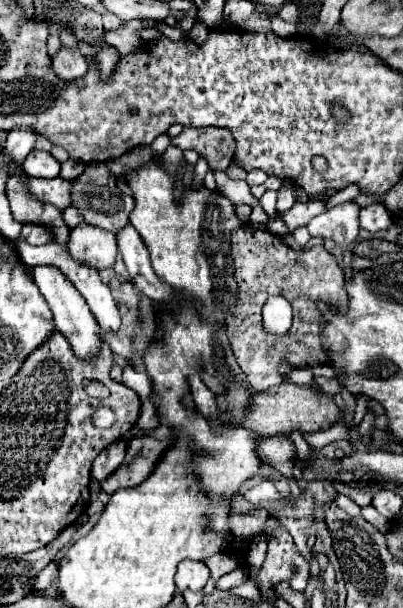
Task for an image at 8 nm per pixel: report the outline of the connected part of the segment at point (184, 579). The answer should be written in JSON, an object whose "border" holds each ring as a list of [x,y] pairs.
{"border":[[[184,560],[178,566],[174,582],[176,582],[178,592],[184,592],[184,590],[200,592],[204,588],[204,584],[208,582],[208,576],[210,576],[210,570],[204,566],[204,562]]]}

